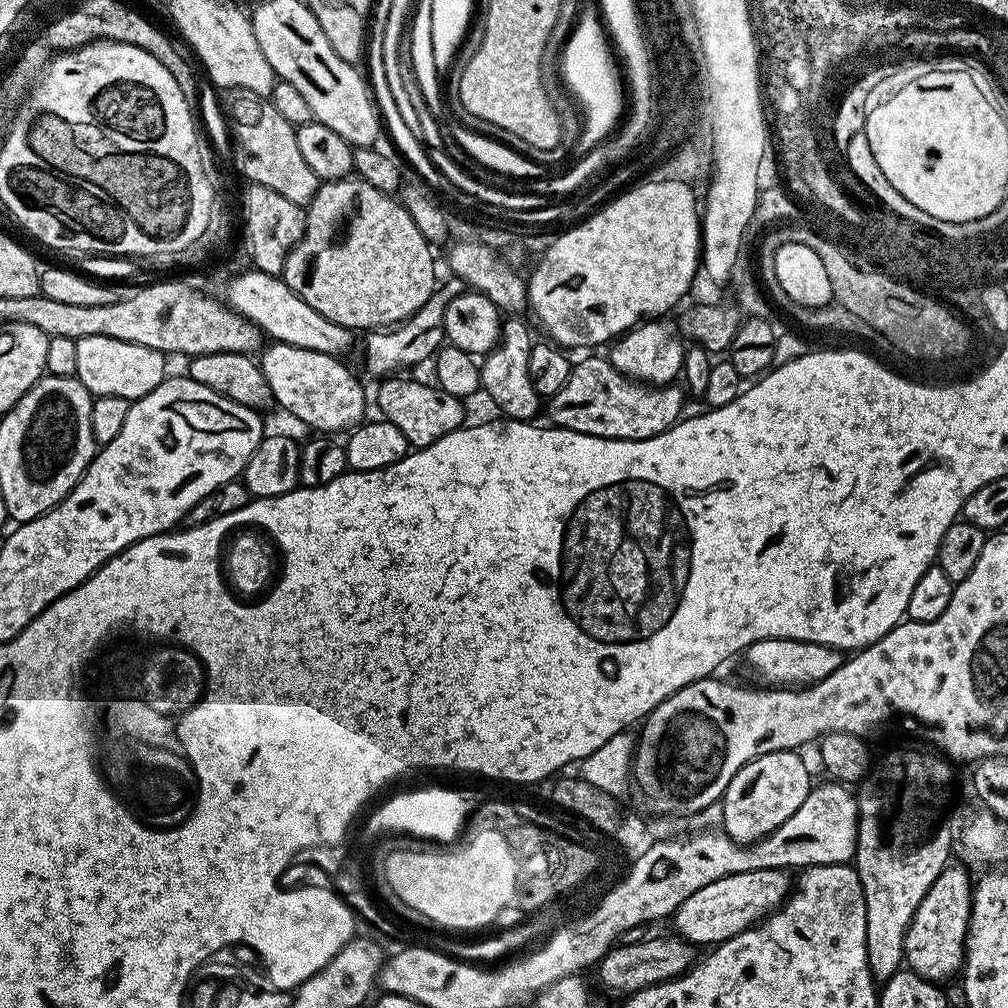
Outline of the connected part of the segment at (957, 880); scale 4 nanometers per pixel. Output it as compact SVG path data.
M949 863L934 878L934 886L926 890L926 898L922 898L922 906L918 906L910 922L904 943L907 967L933 982L945 982L964 967L964 942L968 939L968 923L972 917L974 880L968 877L967 867L957 864Z

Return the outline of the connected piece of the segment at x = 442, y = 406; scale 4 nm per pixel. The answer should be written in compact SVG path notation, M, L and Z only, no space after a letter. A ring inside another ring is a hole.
M393 374L381 379L376 388L376 404L380 407L379 415L388 420L406 438L413 448L429 448L438 438L446 438L454 430L465 427L465 401L454 394L446 394L446 390L436 387L435 383L423 384L420 380L407 380L407 375Z

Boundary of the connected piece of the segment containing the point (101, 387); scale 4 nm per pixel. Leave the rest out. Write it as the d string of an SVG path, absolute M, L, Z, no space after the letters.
M105 336L82 338L76 345L78 370L75 377L82 382L82 386L86 386L86 390L91 392L93 397L113 396L135 402L153 392L166 378L165 353L150 350L150 346L138 346L134 342L122 342L118 338Z

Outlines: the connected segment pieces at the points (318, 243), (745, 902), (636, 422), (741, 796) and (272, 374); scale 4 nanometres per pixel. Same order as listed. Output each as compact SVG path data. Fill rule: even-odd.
M345 178L321 183L314 198L306 205L304 233L286 260L282 279L318 314L353 330L387 330L405 320L437 291L436 264L432 261L433 245L422 238L422 230L414 226L414 218L393 195L374 190L370 182Z
M785 869L750 870L742 874L730 874L694 890L686 902L682 902L674 913L676 920L675 935L687 940L693 946L715 946L745 932L747 928L771 916L785 900L794 887L794 880Z
M588 354L585 360L576 360L572 365L572 373L570 378L566 382L566 386L562 386L562 390L558 390L558 394L554 394L550 397L546 404L546 412L548 408L548 416L553 425L557 428L569 428L575 432L581 432L582 434L590 434L591 436L597 436L598 438L606 438L607 440L645 440L651 436L657 436L660 432L665 432L673 424L677 423L681 419L682 413L680 411L684 408L684 400L686 401L686 392L683 387L676 388L677 386L649 386L640 383L638 380L632 380L628 376L622 375L617 368L609 362L603 355L600 354Z
M799 751L771 752L756 756L730 778L730 786L726 786L722 797L722 828L732 840L739 844L753 844L770 834L802 802L806 802L806 794L814 786L814 779L808 773Z
M289 344L269 345L259 353L260 369L266 374L266 382L270 382L273 401L281 404L294 419L316 428L312 430L320 434L344 434L365 419L364 388L341 357Z

